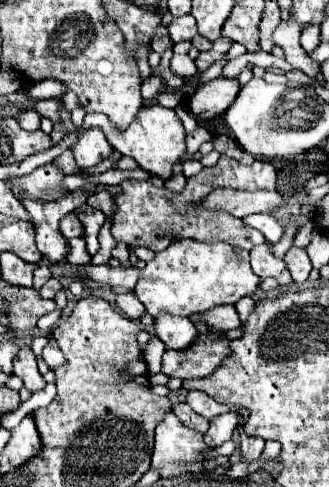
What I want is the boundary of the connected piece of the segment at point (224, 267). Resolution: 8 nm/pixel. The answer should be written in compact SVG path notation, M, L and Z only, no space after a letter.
M183 239L171 243L165 251L159 251L155 259L141 269L133 291L153 319L163 313L187 317L191 313L205 313L217 305L235 305L241 297L253 295L259 281L261 279L249 265L249 251L225 243L209 245Z

